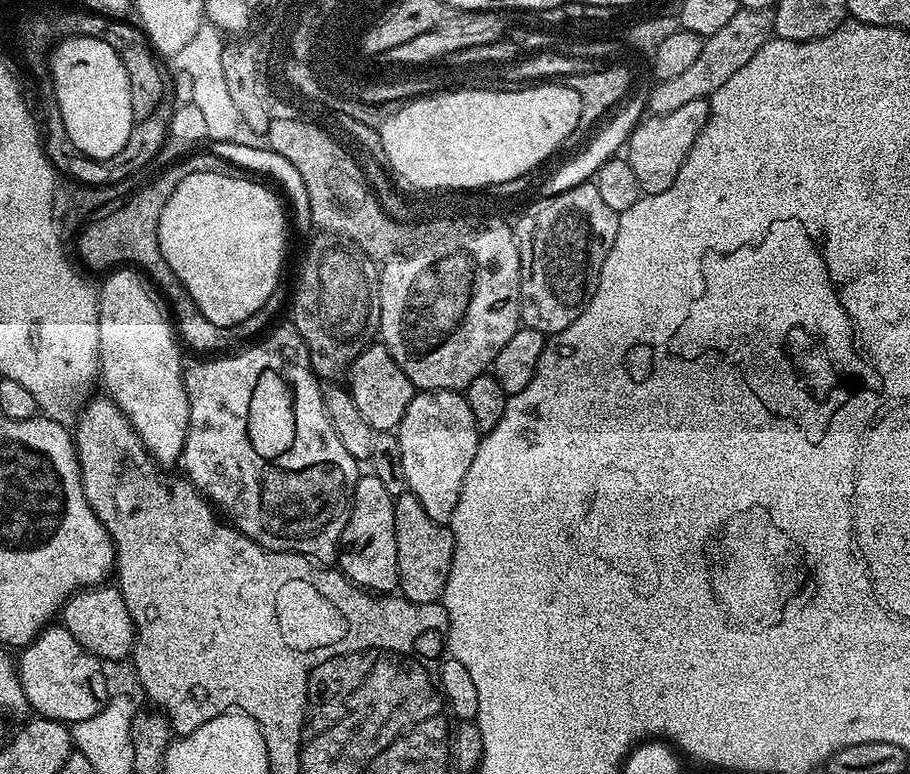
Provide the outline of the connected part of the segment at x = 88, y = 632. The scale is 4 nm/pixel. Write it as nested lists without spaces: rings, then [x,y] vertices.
[[[108,587],[81,588],[70,596],[62,609],[62,626],[70,630],[70,634],[74,634],[74,638],[86,652],[99,656],[101,661],[127,661],[132,655],[132,645],[136,642],[136,627],[132,624],[130,610],[126,610],[126,602],[119,587]]]

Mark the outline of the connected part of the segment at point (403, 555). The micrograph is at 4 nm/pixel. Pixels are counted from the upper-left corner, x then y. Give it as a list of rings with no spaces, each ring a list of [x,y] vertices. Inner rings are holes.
[[[409,491],[395,497],[394,538],[398,542],[399,595],[415,604],[434,604],[443,597],[450,562],[454,558],[454,538],[448,524],[439,524],[422,510],[422,502]]]

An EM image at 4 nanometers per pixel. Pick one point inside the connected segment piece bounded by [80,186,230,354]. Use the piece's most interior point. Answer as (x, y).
(127, 236)

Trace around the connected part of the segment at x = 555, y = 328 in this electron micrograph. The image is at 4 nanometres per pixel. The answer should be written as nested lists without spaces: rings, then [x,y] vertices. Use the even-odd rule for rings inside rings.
[[[585,182],[570,190],[562,190],[562,194],[540,196],[537,208],[520,214],[516,221],[516,243],[523,246],[520,250],[520,319],[523,327],[533,328],[552,338],[566,332],[591,305],[600,287],[602,262],[608,260],[610,246],[616,244],[622,220],[617,212],[606,206],[596,183]]]

